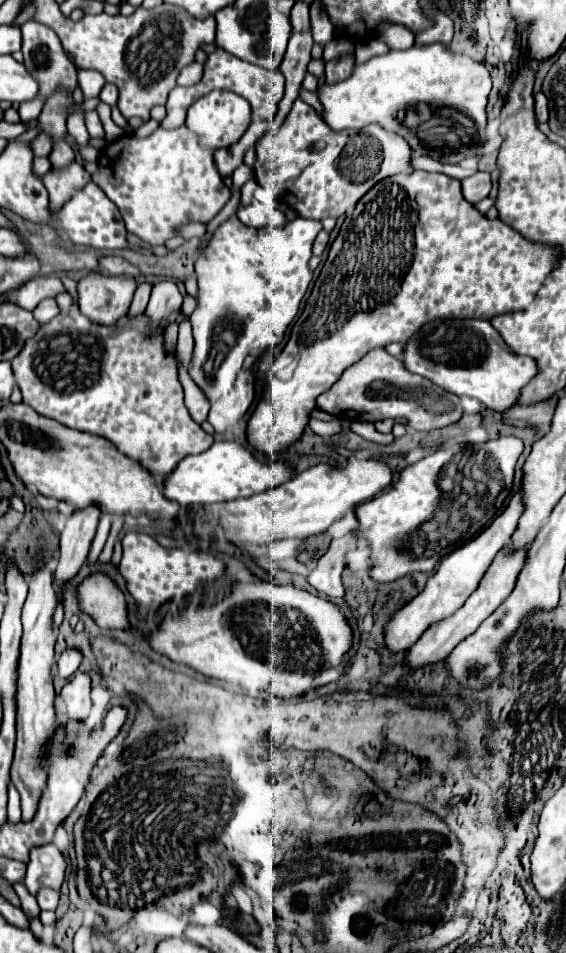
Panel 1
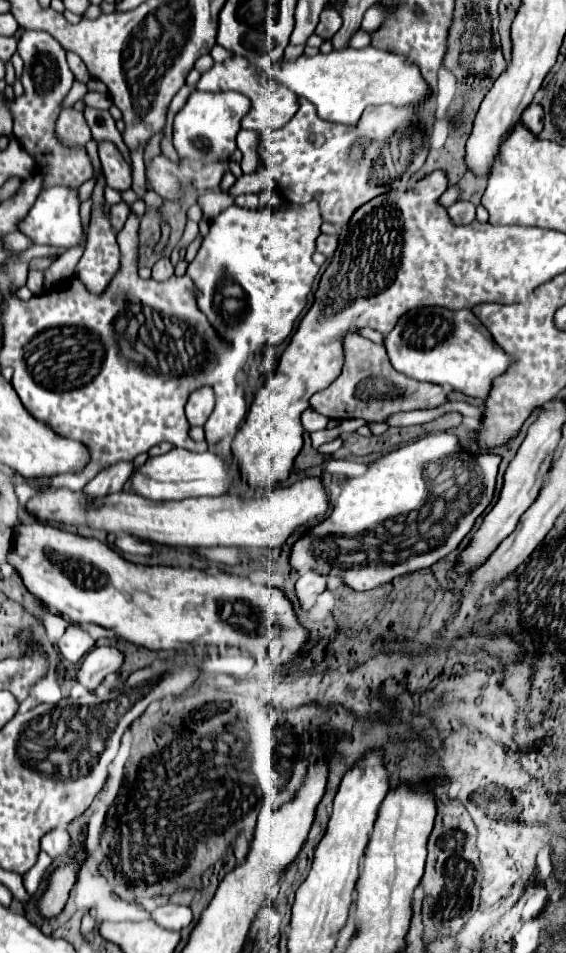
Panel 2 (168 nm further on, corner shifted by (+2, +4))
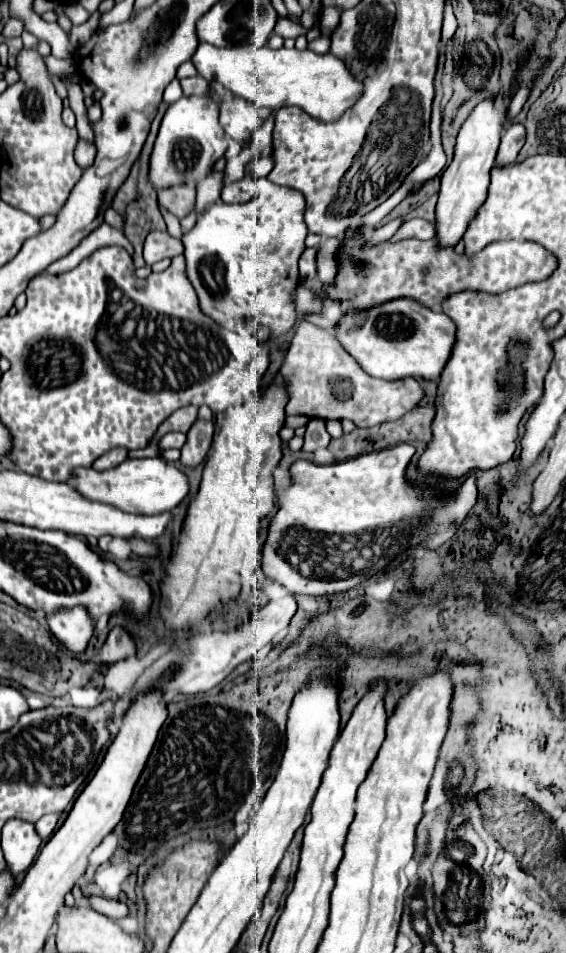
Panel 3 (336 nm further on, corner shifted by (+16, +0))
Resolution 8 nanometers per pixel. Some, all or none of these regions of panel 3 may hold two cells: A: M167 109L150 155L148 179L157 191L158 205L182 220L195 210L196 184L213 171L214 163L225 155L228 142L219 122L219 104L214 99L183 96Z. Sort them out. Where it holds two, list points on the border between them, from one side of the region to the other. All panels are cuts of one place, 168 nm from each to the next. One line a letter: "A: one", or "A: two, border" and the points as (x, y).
A: two, border (195, 185), (191, 181), (187, 181), (184, 184), (161, 188), (157, 191)

